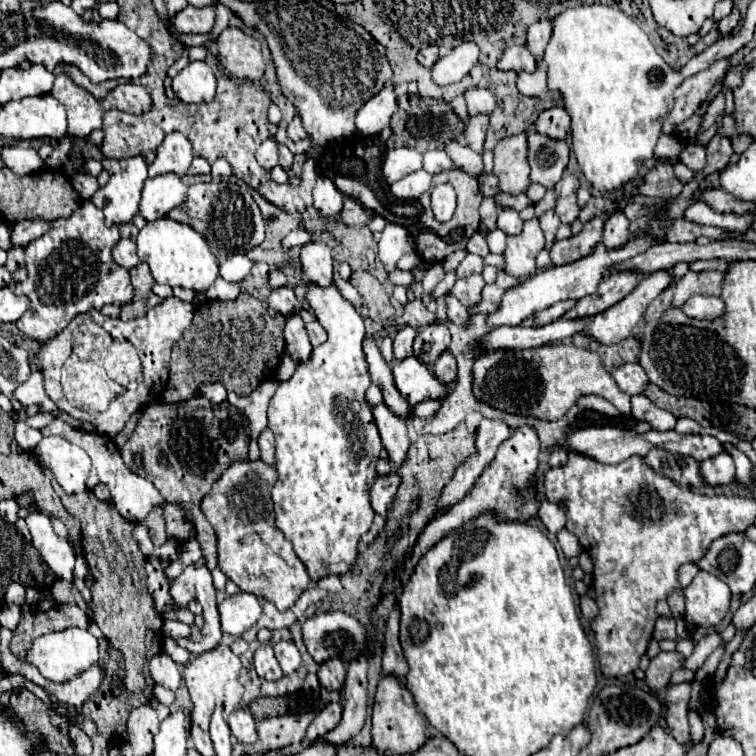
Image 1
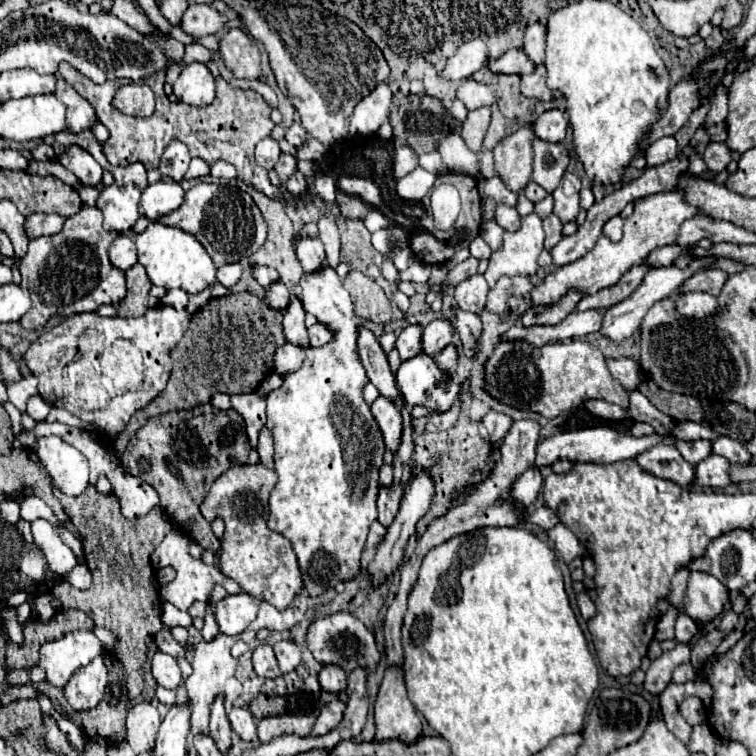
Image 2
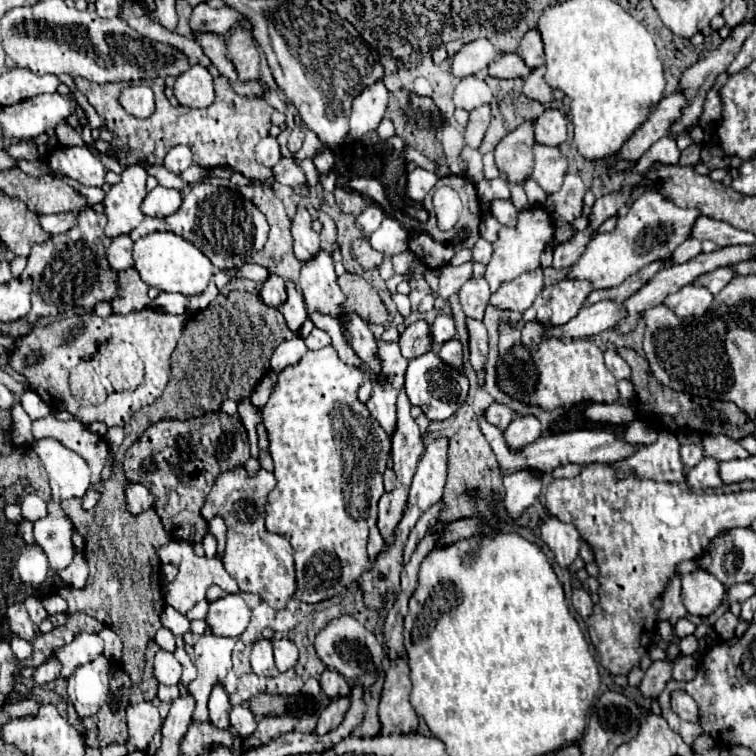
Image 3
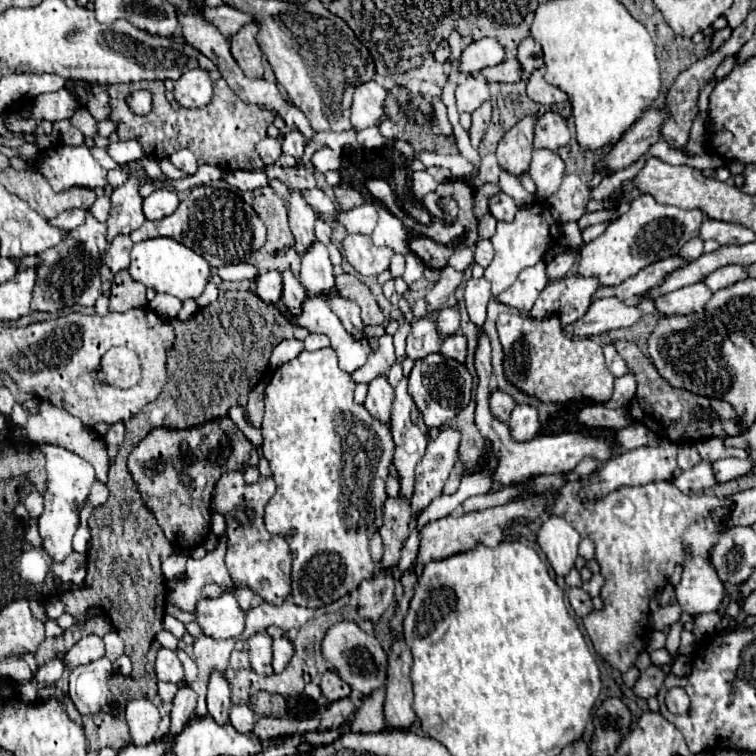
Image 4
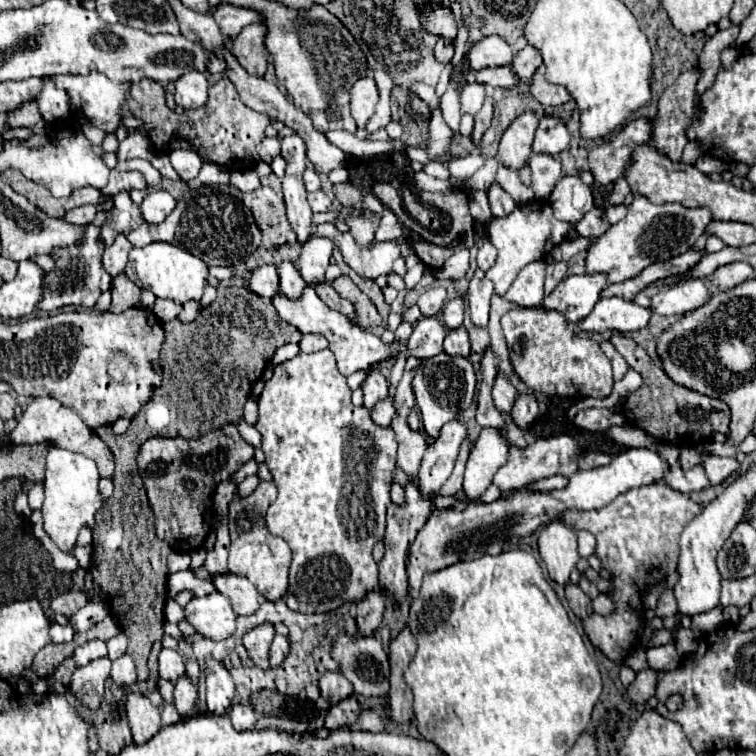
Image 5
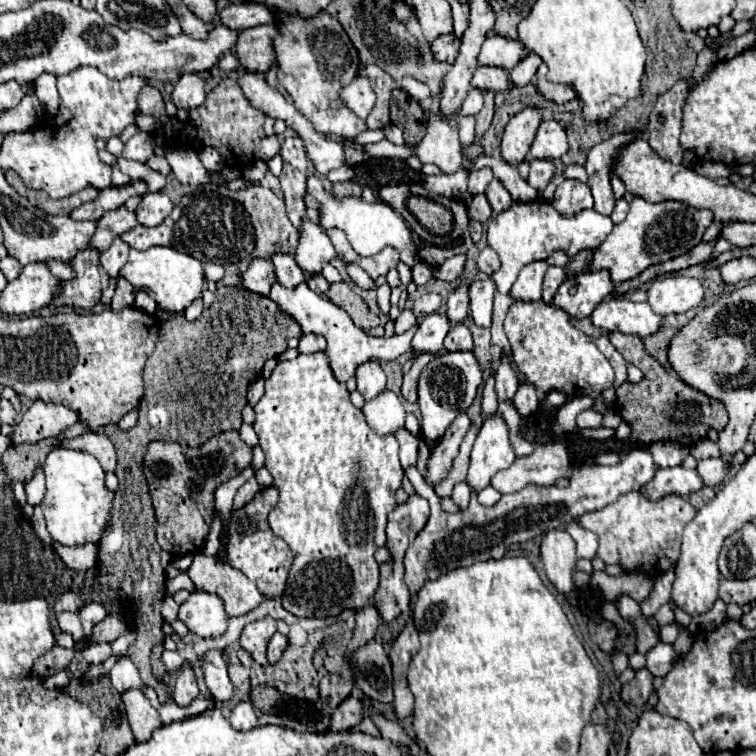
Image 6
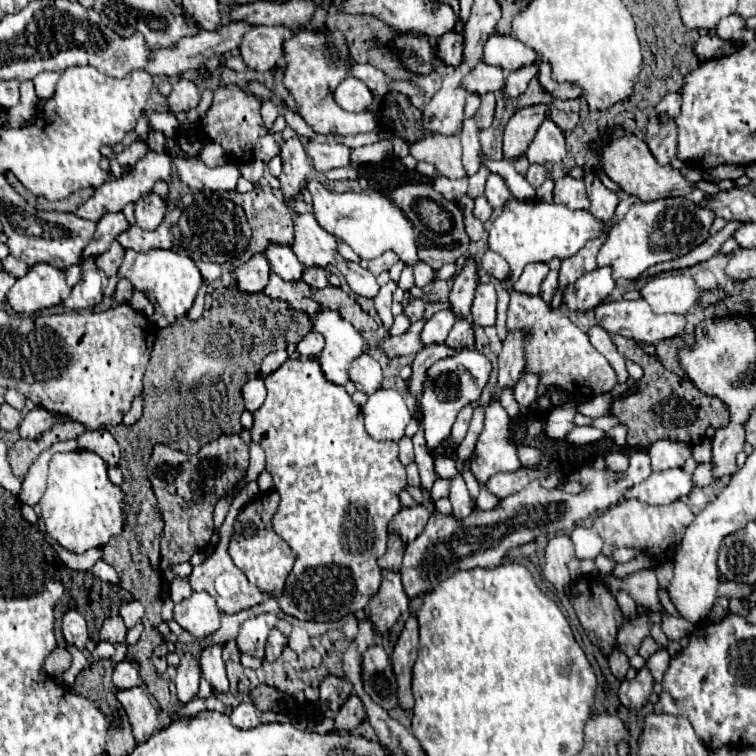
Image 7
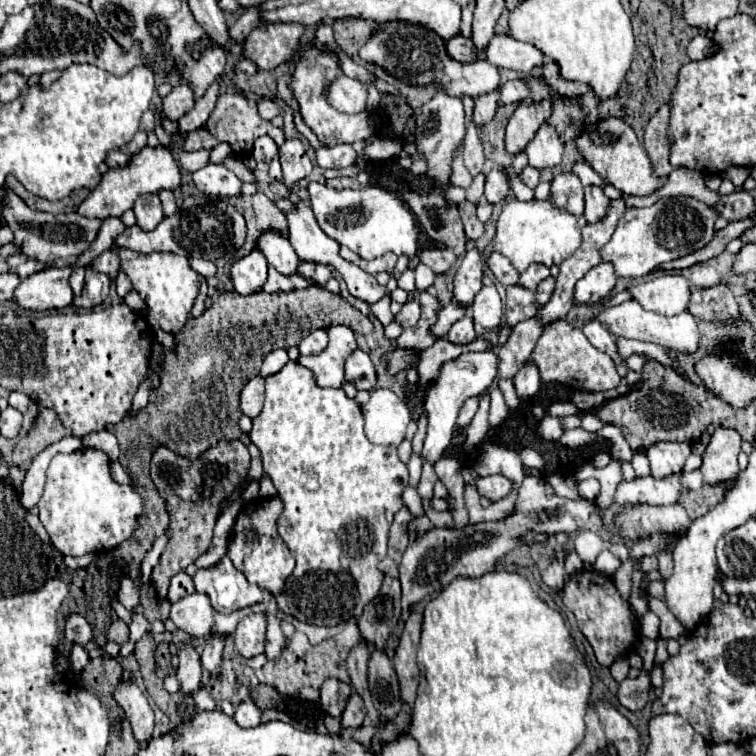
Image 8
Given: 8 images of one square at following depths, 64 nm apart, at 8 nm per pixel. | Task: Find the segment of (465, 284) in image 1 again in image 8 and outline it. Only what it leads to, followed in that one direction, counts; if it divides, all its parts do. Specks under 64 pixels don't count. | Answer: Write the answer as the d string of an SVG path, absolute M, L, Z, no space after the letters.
M482 286L470 306L470 312L476 326L498 328L502 322L502 302L496 286Z

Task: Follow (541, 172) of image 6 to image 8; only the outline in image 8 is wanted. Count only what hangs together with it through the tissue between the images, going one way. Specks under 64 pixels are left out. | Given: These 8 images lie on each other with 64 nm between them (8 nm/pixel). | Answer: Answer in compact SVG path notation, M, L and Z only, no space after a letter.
M524 168L520 174L518 174L518 178L526 184L526 186L530 186L530 188L536 188L538 186L538 182L540 182L540 170L532 170L532 168Z

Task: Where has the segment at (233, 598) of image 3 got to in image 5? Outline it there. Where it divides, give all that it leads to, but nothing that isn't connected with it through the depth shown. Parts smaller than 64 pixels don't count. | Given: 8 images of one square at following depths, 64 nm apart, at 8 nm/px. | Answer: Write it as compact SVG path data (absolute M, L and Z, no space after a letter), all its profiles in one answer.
M220 592L202 598L194 596L184 606L184 616L198 634L210 640L224 640L236 628L236 614L230 608L230 600Z

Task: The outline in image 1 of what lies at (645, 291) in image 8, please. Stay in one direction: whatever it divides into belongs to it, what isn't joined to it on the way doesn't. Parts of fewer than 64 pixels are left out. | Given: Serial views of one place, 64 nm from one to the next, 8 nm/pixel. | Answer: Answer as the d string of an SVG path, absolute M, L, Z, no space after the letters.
M696 294L690 296L684 304L682 304L682 312L688 314L690 318L700 318L700 320L714 320L724 312L724 304L720 298L716 296L708 296L708 294Z

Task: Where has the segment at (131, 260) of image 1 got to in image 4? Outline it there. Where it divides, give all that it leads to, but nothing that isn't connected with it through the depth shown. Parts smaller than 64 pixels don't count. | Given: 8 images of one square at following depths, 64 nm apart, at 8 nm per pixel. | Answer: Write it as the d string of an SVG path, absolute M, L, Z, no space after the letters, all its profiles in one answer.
M124 234L116 236L116 238L112 240L112 244L108 246L106 254L104 254L104 264L106 264L114 274L120 272L120 270L124 270L124 268L128 268L128 264L130 264L130 250L132 250L132 240L130 240L130 236L124 236Z

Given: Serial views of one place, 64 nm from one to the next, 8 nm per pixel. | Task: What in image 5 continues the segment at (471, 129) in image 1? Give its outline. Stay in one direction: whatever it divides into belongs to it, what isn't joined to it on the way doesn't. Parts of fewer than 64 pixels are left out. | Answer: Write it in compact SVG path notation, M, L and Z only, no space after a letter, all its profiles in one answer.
M486 96L482 110L474 116L474 132L472 132L472 142L474 142L474 144L480 142L482 134L486 132L486 128L488 128L490 122L492 122L492 108L494 108L494 100L492 100L490 96Z

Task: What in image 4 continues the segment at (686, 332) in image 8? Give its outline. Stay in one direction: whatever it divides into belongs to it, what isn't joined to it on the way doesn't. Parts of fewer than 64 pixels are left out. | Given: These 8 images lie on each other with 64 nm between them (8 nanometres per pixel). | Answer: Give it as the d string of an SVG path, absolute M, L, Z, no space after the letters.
M600 298L594 300L590 312L572 324L572 332L576 336L594 336L618 328L630 328L642 318L638 306L628 306L618 298Z

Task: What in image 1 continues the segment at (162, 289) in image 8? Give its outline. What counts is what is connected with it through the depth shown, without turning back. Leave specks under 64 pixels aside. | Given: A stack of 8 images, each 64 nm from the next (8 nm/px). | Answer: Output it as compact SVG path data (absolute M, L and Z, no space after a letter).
M160 218L154 222L148 222L140 234L138 234L138 256L142 262L150 266L150 272L158 284L168 286L180 286L194 292L208 290L214 280L218 278L218 262L214 254L210 252L206 240L198 236L190 226L174 222L170 218Z

